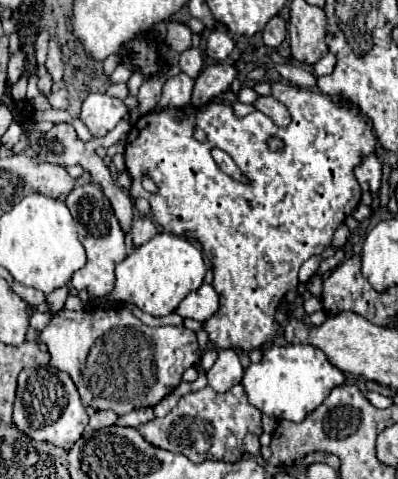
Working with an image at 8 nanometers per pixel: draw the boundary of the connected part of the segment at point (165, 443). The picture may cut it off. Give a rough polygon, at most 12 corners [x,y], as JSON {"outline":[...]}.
{"outline":[[242,383],[184,395],[138,427],[192,463],[236,463],[262,413]]}

